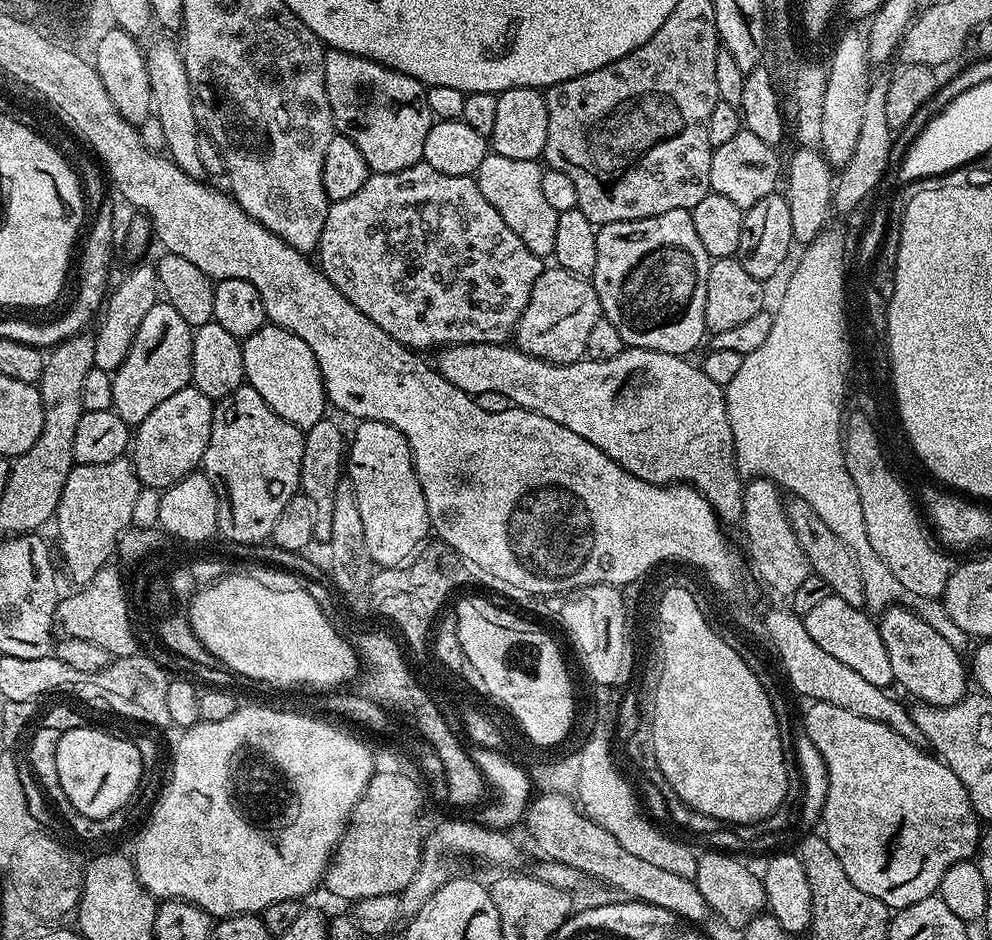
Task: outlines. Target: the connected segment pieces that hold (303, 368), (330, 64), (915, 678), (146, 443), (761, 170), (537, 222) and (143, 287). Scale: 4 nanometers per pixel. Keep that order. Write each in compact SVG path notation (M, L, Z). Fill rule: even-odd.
M265 323L254 334L243 337L242 362L246 383L262 394L266 406L270 406L278 418L286 418L286 422L301 430L307 430L325 419L324 379L314 358L314 350L310 350L298 334L290 334L290 330L277 324Z
M333 48L325 51L324 69L326 70L326 98L330 98L330 114L334 118L337 133L350 138L350 142L354 142L354 146L362 150L362 158L366 158L369 173L390 174L398 170L406 170L423 161L426 134L434 123L432 111L426 102L425 85L370 58L362 58L358 54Z
M903 606L884 609L878 627L882 634L882 646L886 646L886 655L890 657L890 666L894 670L894 681L913 696L913 701L945 708L964 699L970 688L965 661L964 664L960 661L963 660L961 653L956 652L954 646L938 634L938 630L926 626L922 618Z
M189 386L178 390L178 394L170 394L166 402L161 402L155 410L150 410L150 414L146 414L146 418L142 418L142 422L135 425L134 439L130 444L130 459L145 489L163 490L174 486L203 465L206 446L210 442L213 407L214 402L210 397Z
M741 130L738 134L734 134L734 138L730 138L730 142L726 142L723 146L718 146L712 150L712 161L710 162L710 189L713 192L722 194L722 198L730 198L730 202L734 202L734 206L747 210L750 206L754 206L754 202L762 202L762 198L766 198L771 192L777 191L778 185L782 180L782 160L776 157L777 149L773 145L761 142L754 134L750 134L747 130Z
M490 154L482 162L482 166L478 166L474 179L478 190L482 190L482 195L486 197L486 202L490 202L490 206L494 206L498 214L502 214L506 226L510 226L510 230L514 230L514 234L518 234L518 238L526 242L526 250L541 258L551 257L560 213L542 195L541 165L534 160Z
M151 263L140 264L132 268L124 276L120 285L111 289L99 319L100 330L95 331L94 367L98 370L116 372L122 362L126 362L126 354L130 354L130 346L134 342L134 334L138 334L138 326L142 326L142 318L146 318L146 310L158 303L158 285L156 270Z

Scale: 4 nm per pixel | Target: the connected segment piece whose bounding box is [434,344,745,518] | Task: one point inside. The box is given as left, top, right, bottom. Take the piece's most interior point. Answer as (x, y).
(658, 416)

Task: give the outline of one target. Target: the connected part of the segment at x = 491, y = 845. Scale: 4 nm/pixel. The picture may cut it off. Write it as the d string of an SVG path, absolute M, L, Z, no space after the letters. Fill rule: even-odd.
M475 819L471 820L444 820L432 833L425 835L422 840L420 850L420 865L410 881L401 892L400 897L400 920L407 922L426 906L430 894L438 890L447 880L451 880L454 875L456 860L463 856L473 856L476 860L485 860L488 864L500 868L496 870L512 870L517 867L520 860L520 848L511 840L507 831L485 827Z

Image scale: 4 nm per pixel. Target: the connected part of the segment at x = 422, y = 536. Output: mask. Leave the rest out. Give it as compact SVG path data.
M362 420L355 427L356 433L353 436L351 433L350 443L346 448L346 474L353 479L359 513L362 514L366 550L369 551L372 563L377 569L398 568L413 559L430 536L426 498L422 494L420 479L412 461L412 451L404 433L386 422Z

